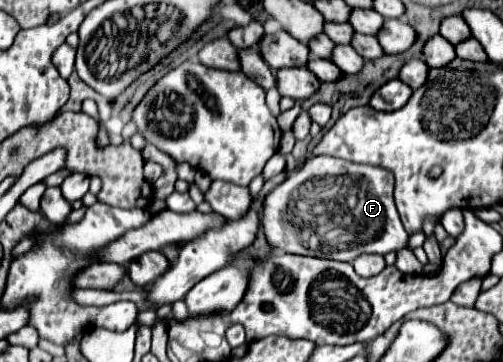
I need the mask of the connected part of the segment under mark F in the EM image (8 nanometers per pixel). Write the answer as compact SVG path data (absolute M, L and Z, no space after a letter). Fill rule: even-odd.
M312 157L304 167L294 171L282 185L278 185L264 201L264 235L272 249L278 253L334 259L334 261L352 261L360 253L378 253L386 255L390 251L400 251L408 245L408 231L400 221L400 215L392 197L394 175L382 167L358 165L334 157ZM306 185L318 185L310 191L306 199Z

